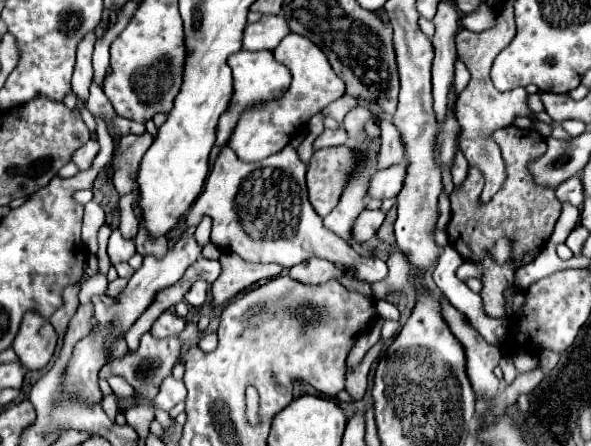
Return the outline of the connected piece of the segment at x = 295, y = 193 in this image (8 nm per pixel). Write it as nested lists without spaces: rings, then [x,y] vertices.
[[[290,143],[258,163],[242,163],[232,149],[222,147],[200,197],[194,201],[186,217],[186,223],[198,225],[204,215],[210,215],[212,241],[226,251],[238,253],[246,261],[278,263],[290,269],[312,257],[320,257],[354,271],[356,279],[370,285],[384,281],[388,267],[382,259],[366,259],[358,255],[346,241],[340,241],[340,237],[322,225],[322,219],[308,201],[304,173],[306,165],[300,163]]]

